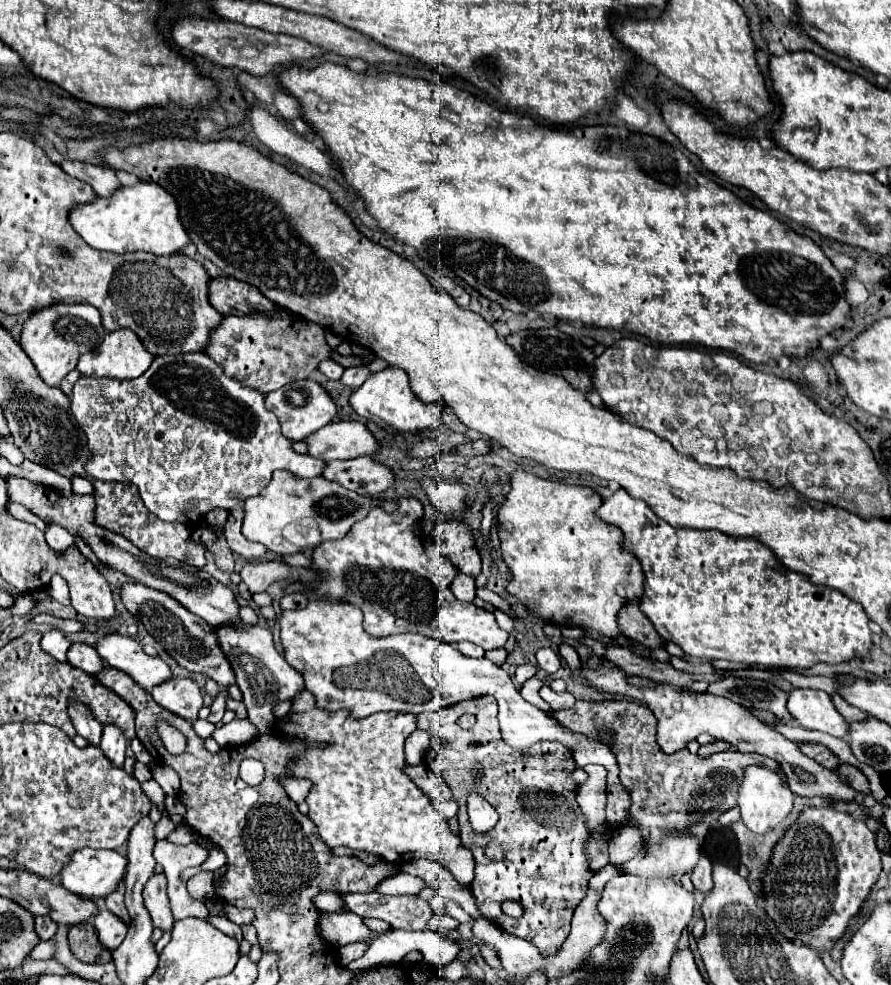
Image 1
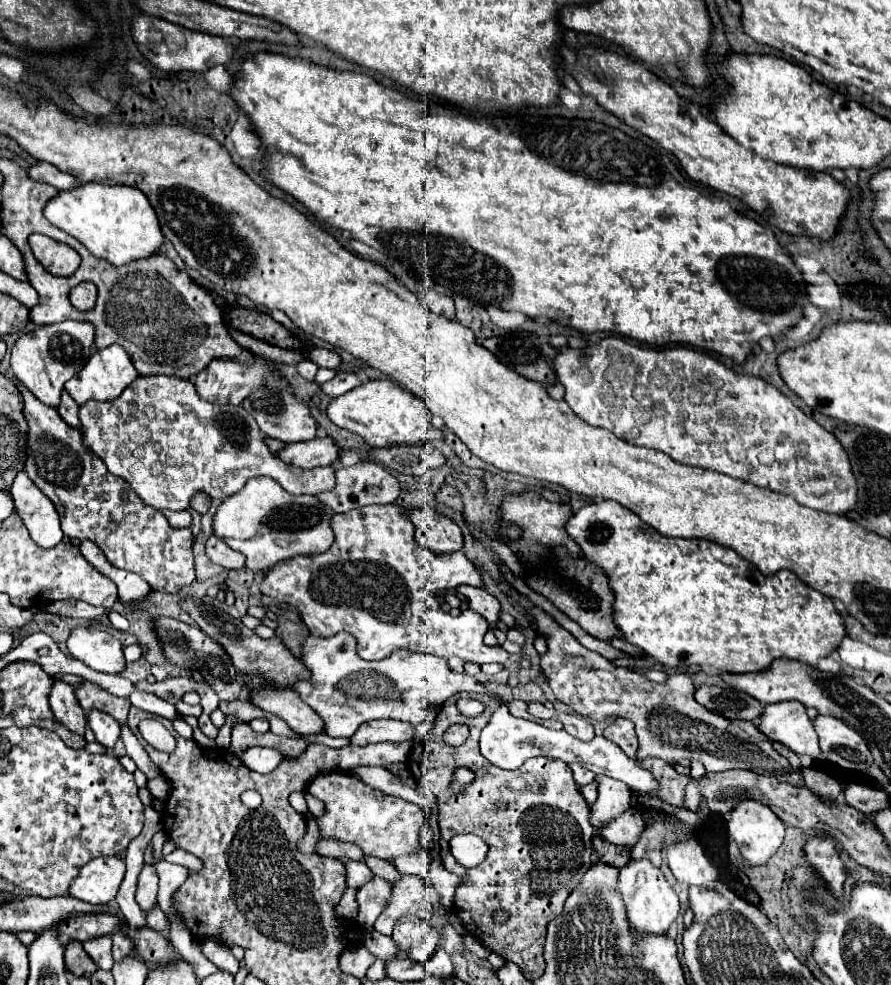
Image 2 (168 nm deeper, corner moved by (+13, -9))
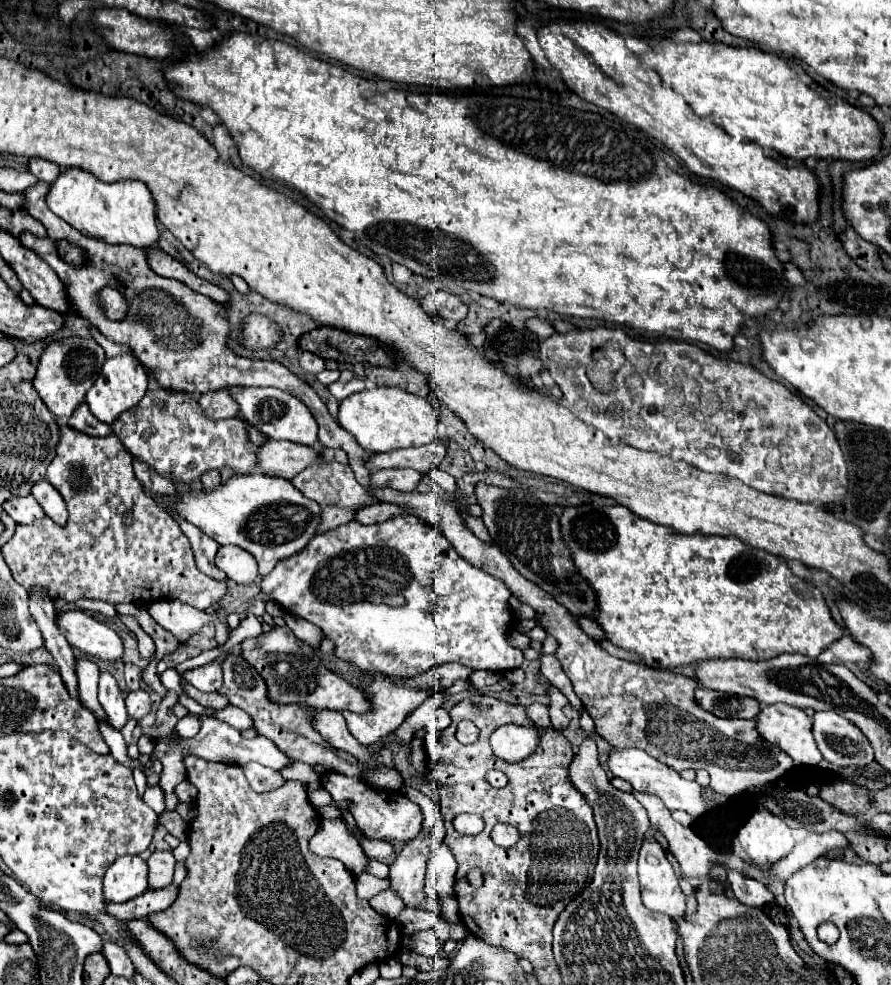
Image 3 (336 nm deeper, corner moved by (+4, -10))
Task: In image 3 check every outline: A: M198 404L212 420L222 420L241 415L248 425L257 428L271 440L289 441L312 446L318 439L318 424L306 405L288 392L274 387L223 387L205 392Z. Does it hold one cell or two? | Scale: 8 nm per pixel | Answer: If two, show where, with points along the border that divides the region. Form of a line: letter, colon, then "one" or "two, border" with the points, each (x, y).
A: two, border (233, 387), (232, 396), (239, 408), (239, 414)

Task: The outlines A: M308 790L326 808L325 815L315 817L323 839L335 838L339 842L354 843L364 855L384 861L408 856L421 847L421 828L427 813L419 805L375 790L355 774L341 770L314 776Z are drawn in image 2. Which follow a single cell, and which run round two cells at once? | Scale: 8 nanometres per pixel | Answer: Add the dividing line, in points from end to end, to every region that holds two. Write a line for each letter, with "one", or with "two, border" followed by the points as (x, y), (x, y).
A: one

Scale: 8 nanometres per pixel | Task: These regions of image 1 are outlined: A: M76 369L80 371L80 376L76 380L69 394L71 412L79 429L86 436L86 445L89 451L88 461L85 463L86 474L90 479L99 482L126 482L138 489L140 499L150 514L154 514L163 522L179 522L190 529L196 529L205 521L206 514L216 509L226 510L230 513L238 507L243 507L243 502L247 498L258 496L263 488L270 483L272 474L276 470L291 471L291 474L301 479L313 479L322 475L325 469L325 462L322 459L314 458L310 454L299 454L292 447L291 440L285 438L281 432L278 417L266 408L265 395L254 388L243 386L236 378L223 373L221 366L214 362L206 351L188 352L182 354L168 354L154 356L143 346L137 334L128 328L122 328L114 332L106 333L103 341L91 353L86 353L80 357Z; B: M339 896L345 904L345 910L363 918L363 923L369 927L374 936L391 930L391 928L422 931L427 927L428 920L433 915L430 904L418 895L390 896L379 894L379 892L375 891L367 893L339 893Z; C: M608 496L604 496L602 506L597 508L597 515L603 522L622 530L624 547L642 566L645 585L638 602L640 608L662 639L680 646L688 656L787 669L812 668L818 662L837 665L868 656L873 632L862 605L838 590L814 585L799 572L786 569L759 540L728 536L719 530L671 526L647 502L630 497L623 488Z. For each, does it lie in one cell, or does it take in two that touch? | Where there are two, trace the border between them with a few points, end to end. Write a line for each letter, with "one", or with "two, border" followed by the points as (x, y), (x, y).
A: two, border (155, 357), (138, 377), (132, 379), (80, 375)
B: two, border (363, 919), (365, 917), (383, 919), (391, 927)
C: one

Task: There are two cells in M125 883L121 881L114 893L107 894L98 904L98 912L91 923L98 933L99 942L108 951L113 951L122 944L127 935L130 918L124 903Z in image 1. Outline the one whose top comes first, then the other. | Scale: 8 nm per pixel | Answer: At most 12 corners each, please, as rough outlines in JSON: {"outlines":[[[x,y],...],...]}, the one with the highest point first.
{"outlines":[[[121,881],[114,893],[101,903],[126,925],[130,918],[125,907],[125,883]],[[102,903],[91,923],[99,942],[116,950],[128,925]]]}

